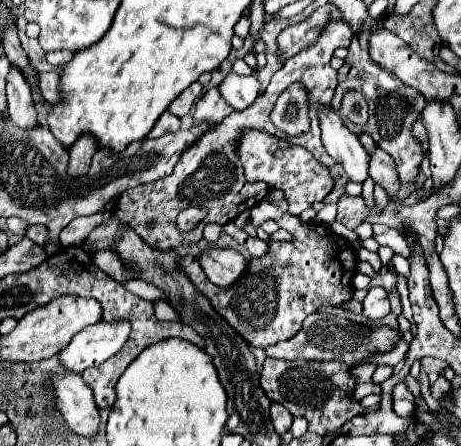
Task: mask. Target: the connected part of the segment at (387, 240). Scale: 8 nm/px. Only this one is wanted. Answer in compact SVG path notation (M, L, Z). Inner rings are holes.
M373 227L372 237L374 237L380 245L388 245L390 249L394 249L394 253L400 253L400 255L404 255L404 257L408 259L410 249L408 249L408 243L402 239L400 233L395 232L393 229L389 229L387 232L374 232Z

